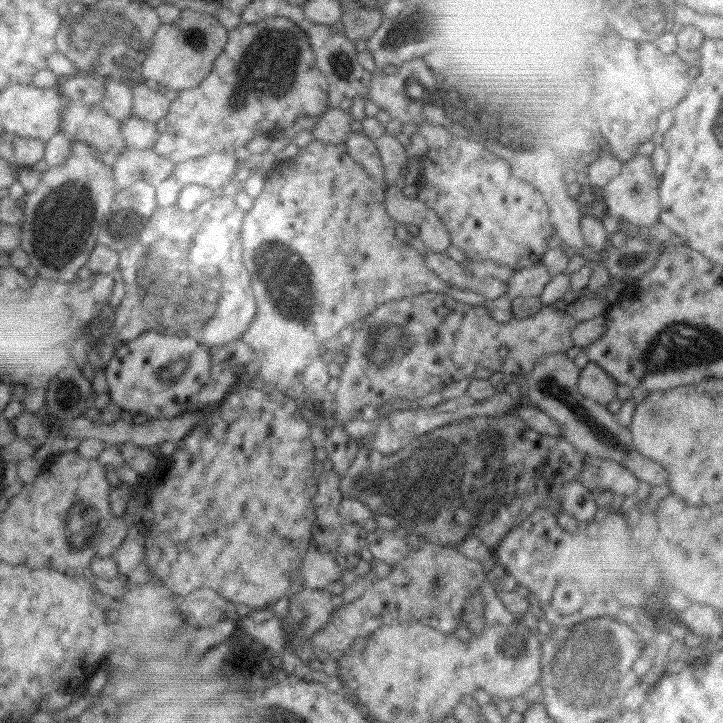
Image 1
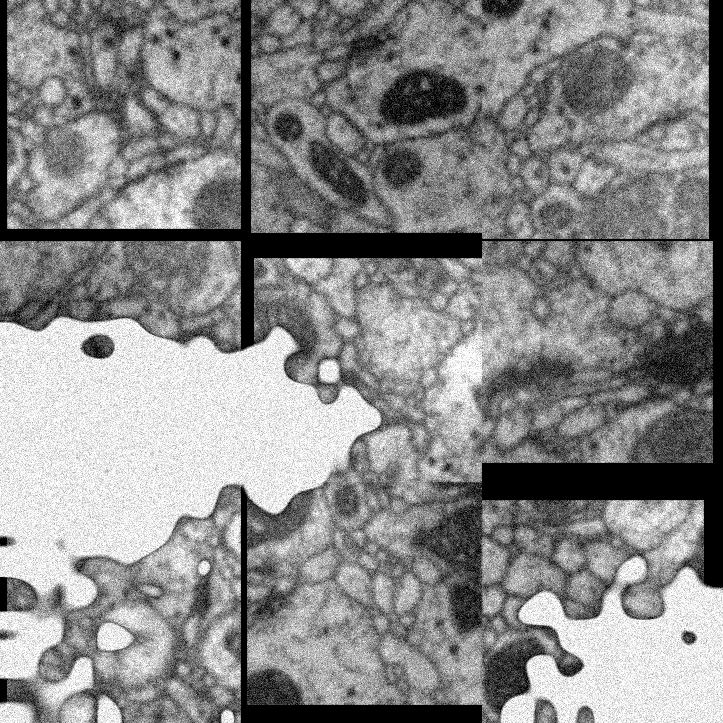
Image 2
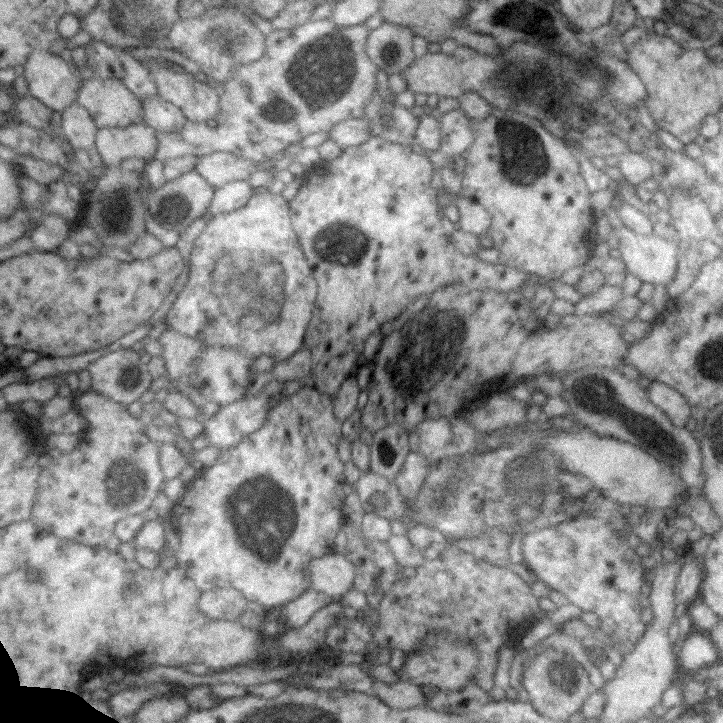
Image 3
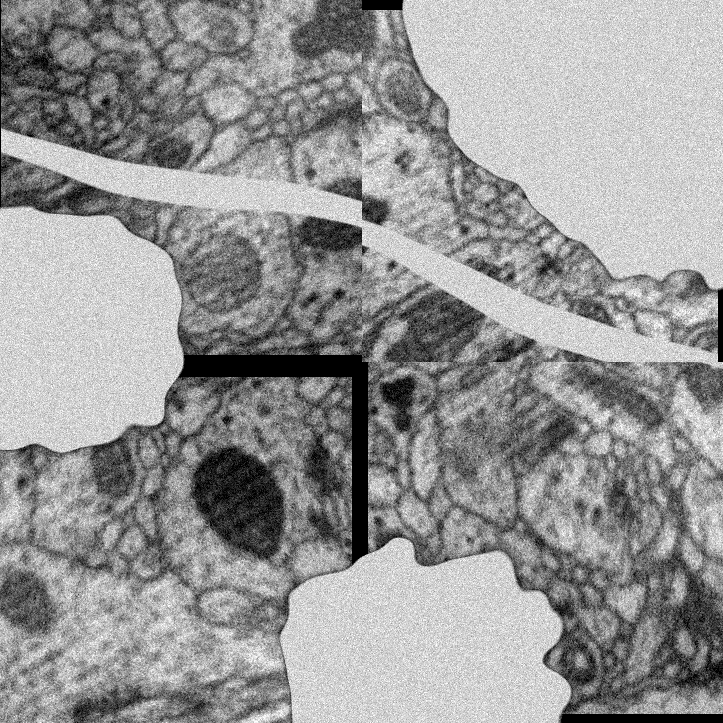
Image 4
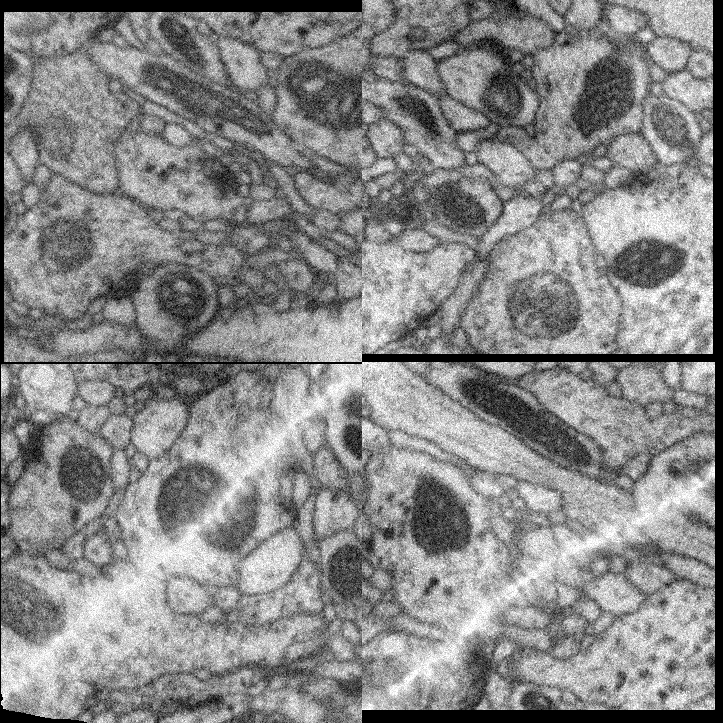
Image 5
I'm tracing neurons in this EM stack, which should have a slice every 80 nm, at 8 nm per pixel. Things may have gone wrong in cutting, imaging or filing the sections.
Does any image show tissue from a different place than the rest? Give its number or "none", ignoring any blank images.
none

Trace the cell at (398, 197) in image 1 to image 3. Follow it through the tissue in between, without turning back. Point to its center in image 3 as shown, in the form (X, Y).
(474, 218)

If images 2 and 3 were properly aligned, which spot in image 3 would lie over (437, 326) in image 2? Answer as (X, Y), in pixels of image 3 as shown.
(718, 76)

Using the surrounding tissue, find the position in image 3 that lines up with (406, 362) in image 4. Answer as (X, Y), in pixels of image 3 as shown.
(388, 412)

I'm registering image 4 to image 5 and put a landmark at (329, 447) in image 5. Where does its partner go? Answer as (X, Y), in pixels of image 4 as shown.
(347, 448)

